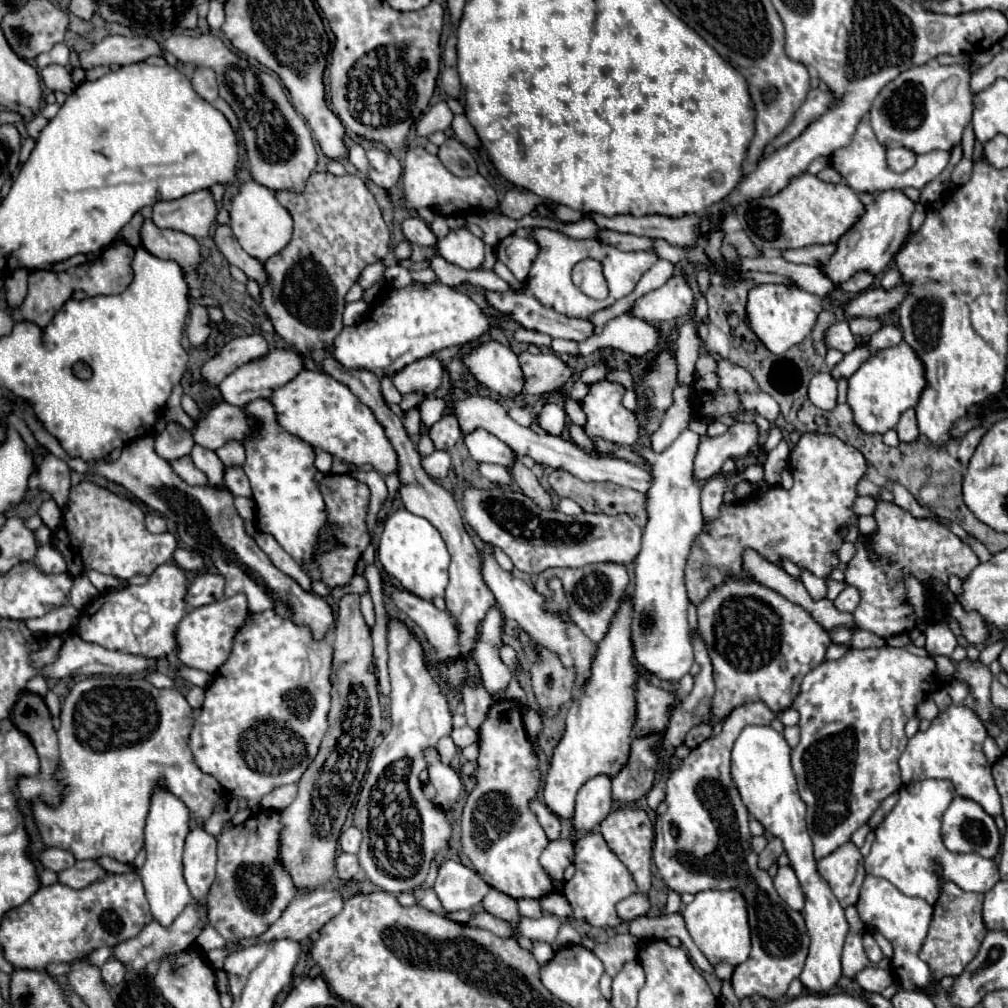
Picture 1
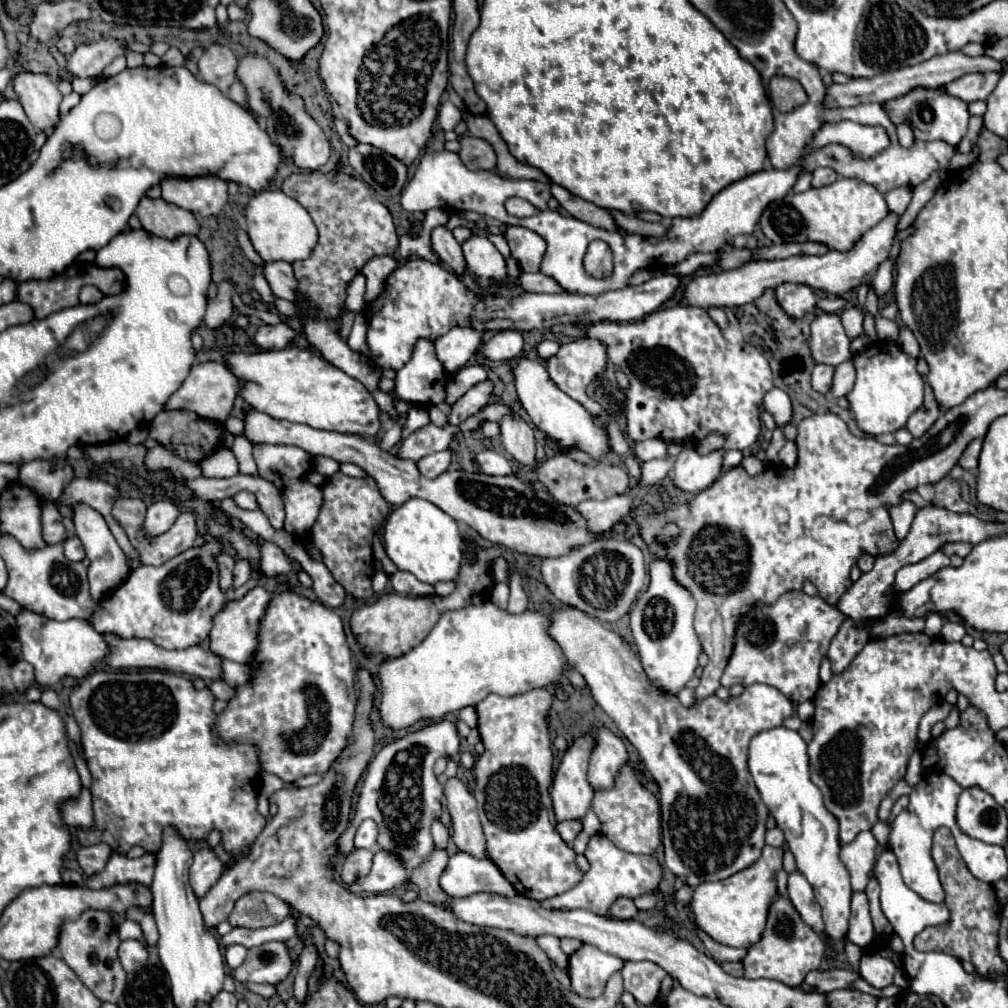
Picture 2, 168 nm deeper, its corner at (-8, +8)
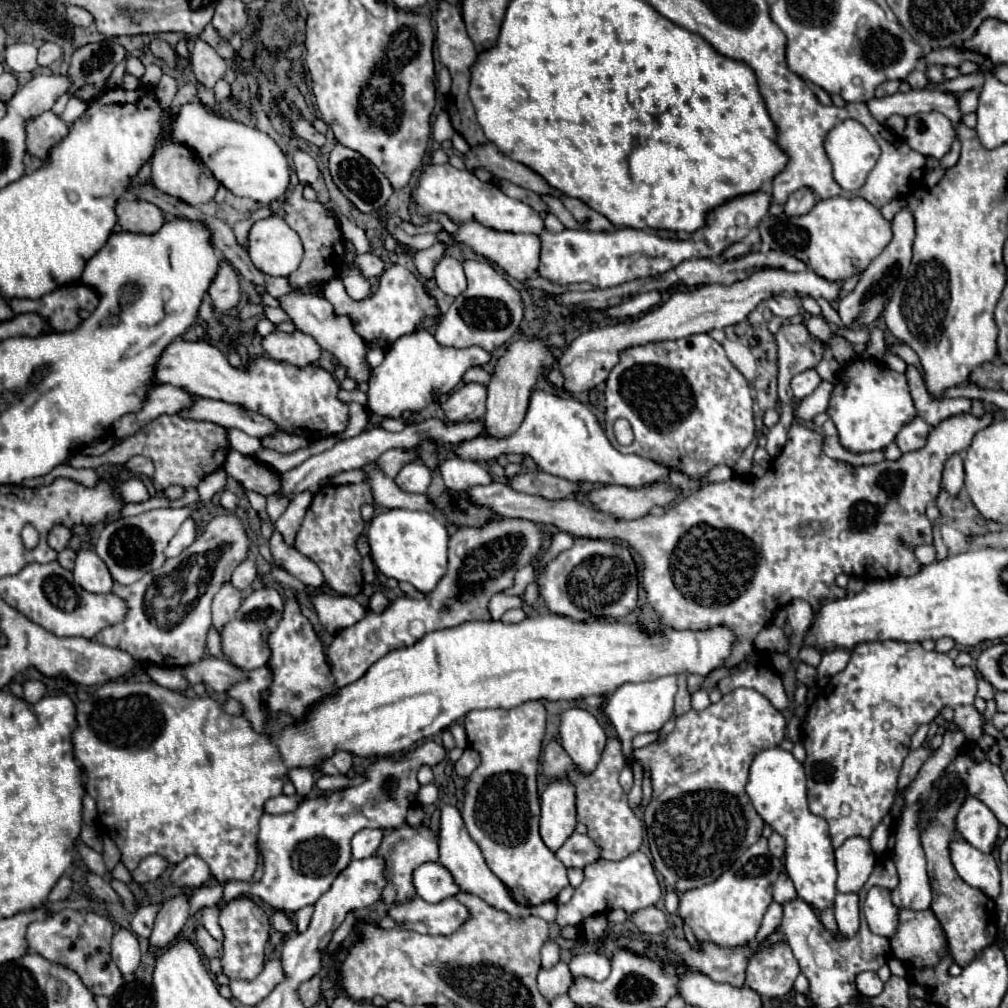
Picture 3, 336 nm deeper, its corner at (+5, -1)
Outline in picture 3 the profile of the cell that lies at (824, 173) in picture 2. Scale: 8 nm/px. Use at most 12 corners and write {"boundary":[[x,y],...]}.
{"boundary":[[812,188],[790,194],[784,214],[800,216],[812,210],[816,194]]}

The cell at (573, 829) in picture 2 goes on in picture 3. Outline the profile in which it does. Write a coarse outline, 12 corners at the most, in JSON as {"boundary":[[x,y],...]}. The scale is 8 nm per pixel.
{"boundary":[[574,832],[554,854],[564,866],[584,868],[600,858],[588,836]]}

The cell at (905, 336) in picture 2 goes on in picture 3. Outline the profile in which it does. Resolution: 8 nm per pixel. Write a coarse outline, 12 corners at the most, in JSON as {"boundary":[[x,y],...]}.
{"boundary":[[907,367],[918,416],[936,426],[970,410],[970,398],[930,398],[918,368]]}

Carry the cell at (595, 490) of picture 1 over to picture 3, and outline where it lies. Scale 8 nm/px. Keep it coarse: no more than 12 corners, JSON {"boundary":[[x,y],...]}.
{"boundary":[[542,470],[518,474],[510,486],[546,500],[574,498],[580,482]]}

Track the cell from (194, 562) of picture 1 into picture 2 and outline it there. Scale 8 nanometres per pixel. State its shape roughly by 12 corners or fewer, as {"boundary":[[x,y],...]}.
{"boundary":[[219,555],[221,589],[229,591],[233,585],[233,559]]}

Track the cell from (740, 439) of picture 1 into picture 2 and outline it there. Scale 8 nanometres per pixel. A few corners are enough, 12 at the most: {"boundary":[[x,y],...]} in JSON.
{"boundary":[[683,449],[673,467],[673,487],[707,489],[721,471],[723,449],[699,455]]}

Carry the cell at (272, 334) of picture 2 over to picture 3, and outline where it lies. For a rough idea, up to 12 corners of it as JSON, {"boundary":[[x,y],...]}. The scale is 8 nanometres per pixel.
{"boundary":[[272,332],[264,352],[278,362],[308,366],[320,346],[302,332]]}

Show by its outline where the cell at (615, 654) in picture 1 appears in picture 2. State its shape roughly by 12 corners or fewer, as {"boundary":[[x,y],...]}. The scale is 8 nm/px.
{"boundary":[[593,737],[565,753],[551,799],[557,821],[583,819],[594,790],[587,780]]}

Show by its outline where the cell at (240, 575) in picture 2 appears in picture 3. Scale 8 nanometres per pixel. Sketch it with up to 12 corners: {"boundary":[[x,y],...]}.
{"boundary":[[244,560],[232,572],[230,584],[246,590],[256,578],[254,562]]}

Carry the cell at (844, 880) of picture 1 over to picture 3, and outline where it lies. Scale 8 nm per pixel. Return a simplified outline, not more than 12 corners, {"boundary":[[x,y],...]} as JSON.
{"boundary":[[866,838],[836,848],[838,892],[858,892],[874,868]]}

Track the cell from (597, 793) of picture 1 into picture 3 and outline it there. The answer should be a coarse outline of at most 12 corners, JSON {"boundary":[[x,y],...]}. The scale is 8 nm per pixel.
{"boundary":[[570,708],[560,740],[580,774],[592,774],[606,748],[596,716]]}

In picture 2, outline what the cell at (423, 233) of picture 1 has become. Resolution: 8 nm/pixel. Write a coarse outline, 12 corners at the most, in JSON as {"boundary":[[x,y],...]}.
{"boundary":[[445,227],[431,233],[431,247],[455,275],[467,273],[461,245]]}

